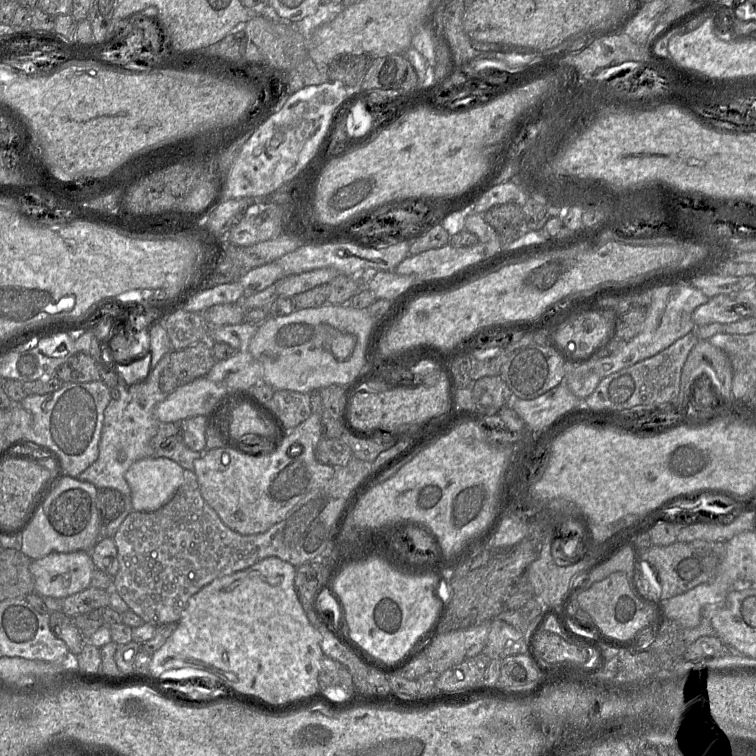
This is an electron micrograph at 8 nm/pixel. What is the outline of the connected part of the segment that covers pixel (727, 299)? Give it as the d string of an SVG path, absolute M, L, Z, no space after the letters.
M727 294L710 298L707 303L700 305L692 313L695 327L711 323L726 325L747 317L752 317L750 308L738 304L734 298Z

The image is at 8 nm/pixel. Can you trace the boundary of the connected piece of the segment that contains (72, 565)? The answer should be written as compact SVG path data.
M89 551L52 552L30 563L34 592L56 599L64 599L90 587L95 569Z

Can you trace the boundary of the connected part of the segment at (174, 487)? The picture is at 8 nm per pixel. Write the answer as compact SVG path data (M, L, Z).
M166 457L134 462L125 473L133 510L153 512L164 506L182 485L183 472L177 462Z

